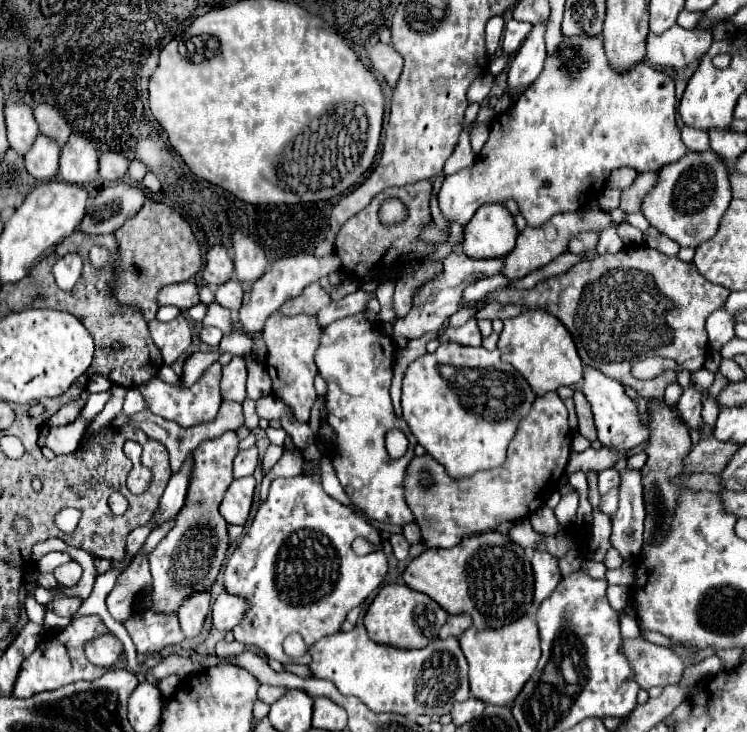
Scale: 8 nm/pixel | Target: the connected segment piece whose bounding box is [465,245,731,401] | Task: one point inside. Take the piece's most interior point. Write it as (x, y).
(655, 305)

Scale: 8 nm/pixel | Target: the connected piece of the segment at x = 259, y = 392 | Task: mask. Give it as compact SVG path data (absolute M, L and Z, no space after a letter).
M245 357L245 359L247 359L247 373L249 373L247 397L257 401L257 399L269 395L273 391L273 387L271 387L271 381L269 381L269 373L265 373L265 365L251 361L249 357Z

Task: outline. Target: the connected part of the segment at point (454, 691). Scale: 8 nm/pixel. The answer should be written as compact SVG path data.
M355 627L353 631L339 631L335 635L327 635L309 647L313 653L313 661L309 669L315 677L333 681L343 695L353 695L363 701L375 713L399 713L399 715L445 715L453 709L457 701L467 701L469 679L467 679L467 661L455 637L447 641L433 641L423 649L395 649L389 645L379 645L367 637L365 627Z

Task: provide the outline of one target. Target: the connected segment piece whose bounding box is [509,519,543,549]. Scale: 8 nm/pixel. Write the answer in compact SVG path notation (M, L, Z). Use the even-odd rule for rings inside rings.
M523 519L523 521L519 521L519 523L513 525L513 529L509 531L509 539L517 541L517 543L519 543L521 547L525 547L525 549L531 549L531 547L535 547L543 537L537 535L537 533L533 533L533 527L529 525L529 519Z

